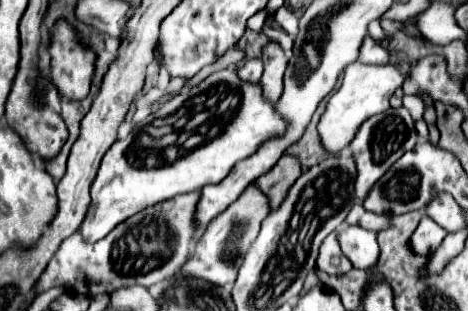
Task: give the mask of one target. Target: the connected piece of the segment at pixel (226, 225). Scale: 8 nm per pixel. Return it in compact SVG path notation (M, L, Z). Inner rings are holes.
M249 184L243 190L243 194L227 210L223 210L219 216L215 216L207 224L205 234L197 240L197 244L193 248L193 256L183 266L183 274L193 274L193 276L209 280L217 286L223 286L227 282L235 282L237 280L237 266L241 266L247 250L251 248L253 240L259 234L261 222L267 218L269 212L271 212L269 198L255 184Z

